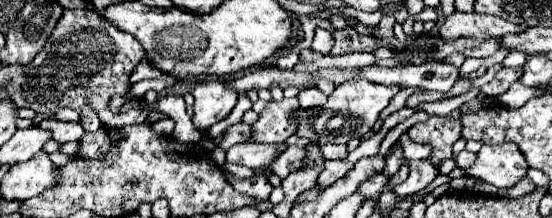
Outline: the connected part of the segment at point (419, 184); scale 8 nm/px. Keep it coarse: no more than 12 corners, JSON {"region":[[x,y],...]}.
{"region":[[429,160],[409,162],[409,178],[393,188],[403,198],[435,180]]}

